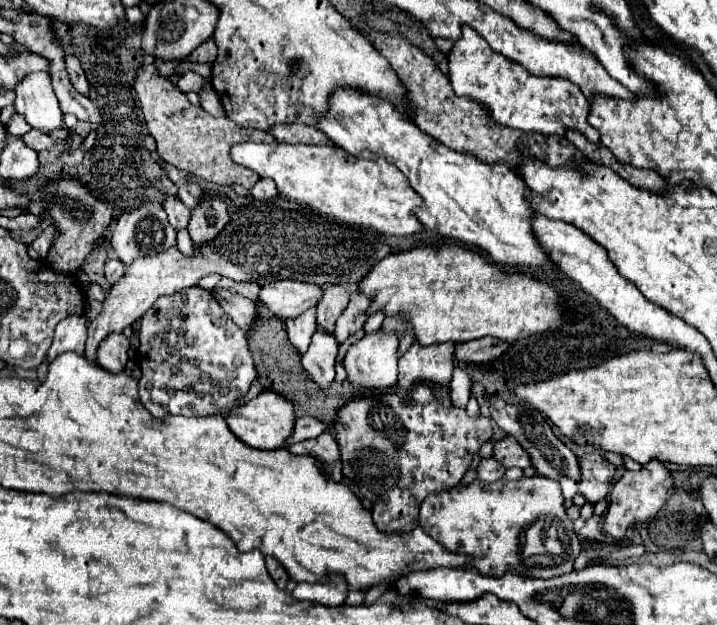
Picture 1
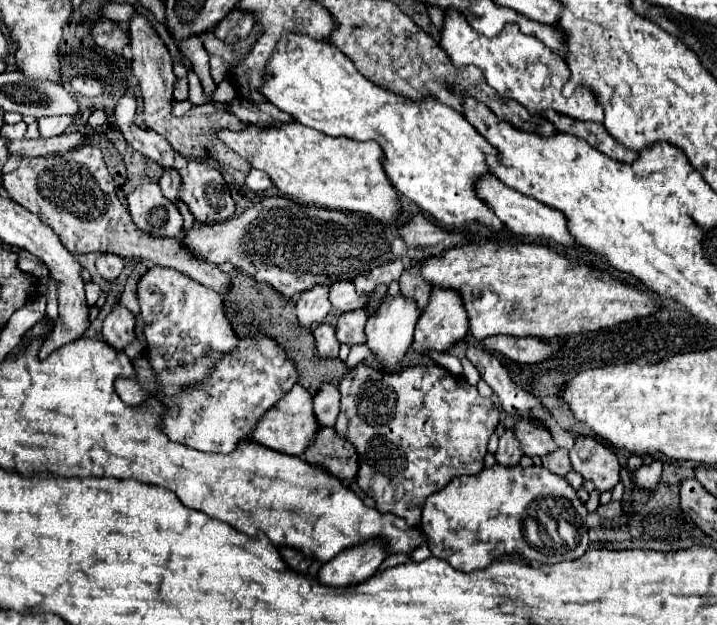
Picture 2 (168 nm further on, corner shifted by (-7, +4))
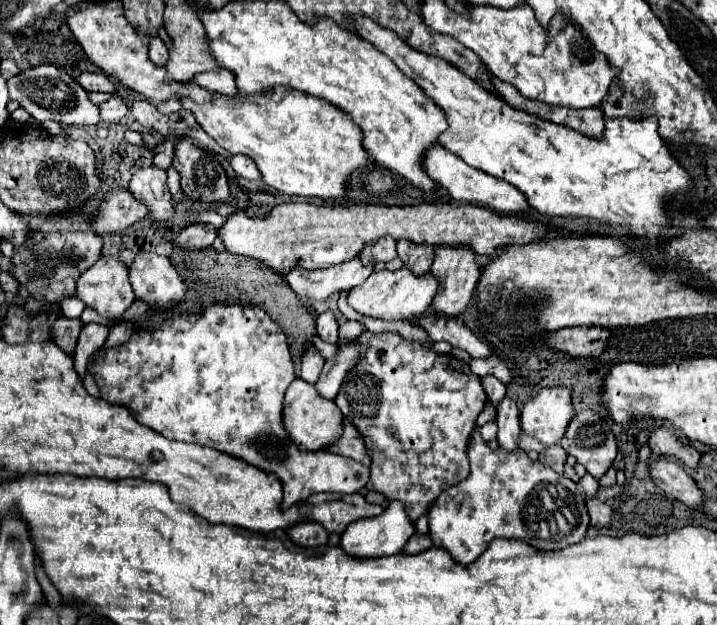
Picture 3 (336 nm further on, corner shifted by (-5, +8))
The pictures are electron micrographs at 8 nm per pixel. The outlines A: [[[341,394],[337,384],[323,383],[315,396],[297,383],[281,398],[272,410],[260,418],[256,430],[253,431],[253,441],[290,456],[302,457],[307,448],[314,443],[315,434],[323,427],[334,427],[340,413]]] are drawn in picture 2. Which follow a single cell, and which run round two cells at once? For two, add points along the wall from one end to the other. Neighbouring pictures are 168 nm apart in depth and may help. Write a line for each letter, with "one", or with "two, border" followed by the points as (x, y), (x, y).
A: two, border (313, 396), (313, 411), (320, 427)

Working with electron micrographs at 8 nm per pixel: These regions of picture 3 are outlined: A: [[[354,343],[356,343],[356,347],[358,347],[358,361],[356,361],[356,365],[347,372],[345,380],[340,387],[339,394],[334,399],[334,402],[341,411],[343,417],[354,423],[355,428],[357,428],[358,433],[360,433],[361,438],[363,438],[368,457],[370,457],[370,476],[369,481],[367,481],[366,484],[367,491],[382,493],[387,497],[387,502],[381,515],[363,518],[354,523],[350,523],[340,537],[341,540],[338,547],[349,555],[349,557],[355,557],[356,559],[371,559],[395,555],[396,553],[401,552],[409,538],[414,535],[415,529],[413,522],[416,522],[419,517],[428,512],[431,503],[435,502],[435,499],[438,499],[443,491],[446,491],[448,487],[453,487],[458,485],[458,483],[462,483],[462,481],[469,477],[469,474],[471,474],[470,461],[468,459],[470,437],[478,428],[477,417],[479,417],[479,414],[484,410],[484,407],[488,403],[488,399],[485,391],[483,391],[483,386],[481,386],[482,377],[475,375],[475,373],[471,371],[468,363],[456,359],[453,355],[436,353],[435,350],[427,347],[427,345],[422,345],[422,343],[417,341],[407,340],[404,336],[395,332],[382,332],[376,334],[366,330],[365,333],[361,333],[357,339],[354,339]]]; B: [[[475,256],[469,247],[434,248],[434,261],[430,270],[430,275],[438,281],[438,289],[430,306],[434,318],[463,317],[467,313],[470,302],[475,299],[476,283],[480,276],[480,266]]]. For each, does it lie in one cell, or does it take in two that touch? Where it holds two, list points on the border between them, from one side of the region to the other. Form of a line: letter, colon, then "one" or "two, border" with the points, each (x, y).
A: two, border (386, 504), (392, 501), (399, 501), (412, 522)
B: one

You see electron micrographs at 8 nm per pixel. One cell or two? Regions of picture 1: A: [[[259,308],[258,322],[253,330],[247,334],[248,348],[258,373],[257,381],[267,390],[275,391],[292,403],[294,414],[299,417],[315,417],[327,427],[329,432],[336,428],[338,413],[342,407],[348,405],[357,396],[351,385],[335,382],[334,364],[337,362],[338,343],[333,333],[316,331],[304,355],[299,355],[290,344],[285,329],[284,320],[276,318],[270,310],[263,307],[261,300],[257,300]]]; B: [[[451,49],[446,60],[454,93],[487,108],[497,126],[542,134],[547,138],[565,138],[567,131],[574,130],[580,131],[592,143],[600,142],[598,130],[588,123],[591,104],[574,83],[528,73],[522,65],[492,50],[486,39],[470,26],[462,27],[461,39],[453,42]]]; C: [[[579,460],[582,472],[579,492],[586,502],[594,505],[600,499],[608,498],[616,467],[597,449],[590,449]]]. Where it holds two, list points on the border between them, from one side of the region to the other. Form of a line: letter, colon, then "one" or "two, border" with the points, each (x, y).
A: two, border (301, 355), (301, 366), (318, 387), (325, 389), (334, 382)
B: one
C: one

